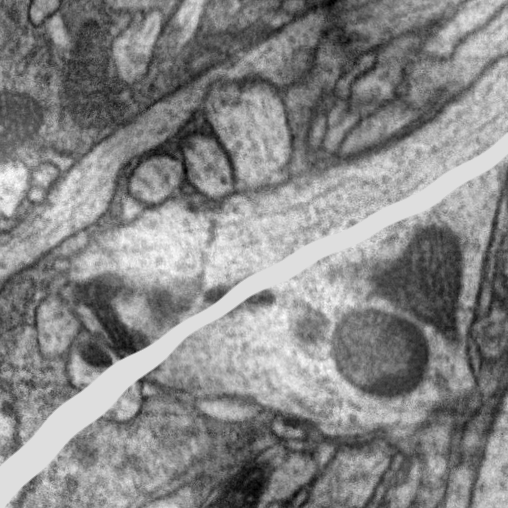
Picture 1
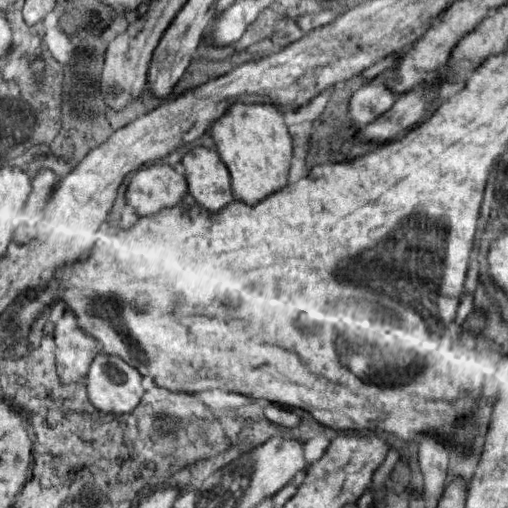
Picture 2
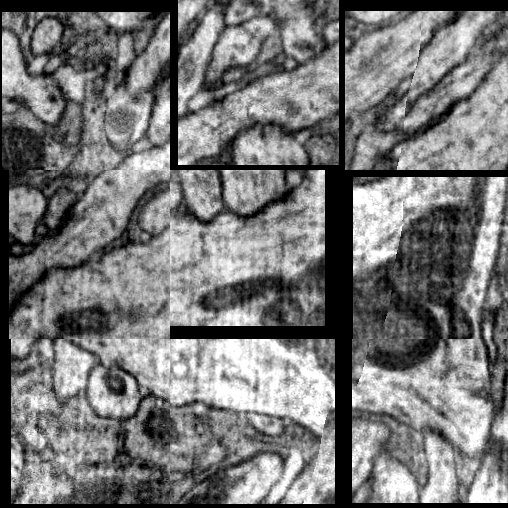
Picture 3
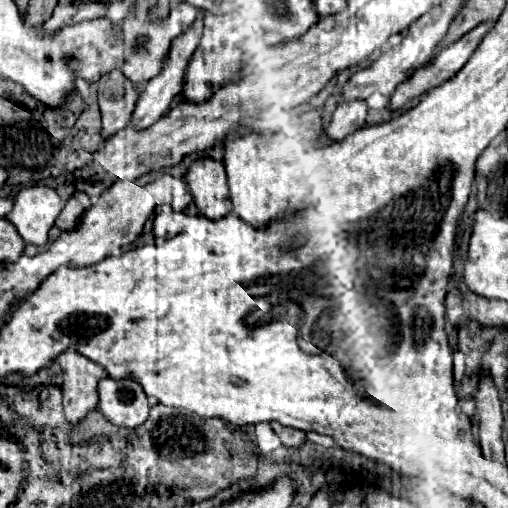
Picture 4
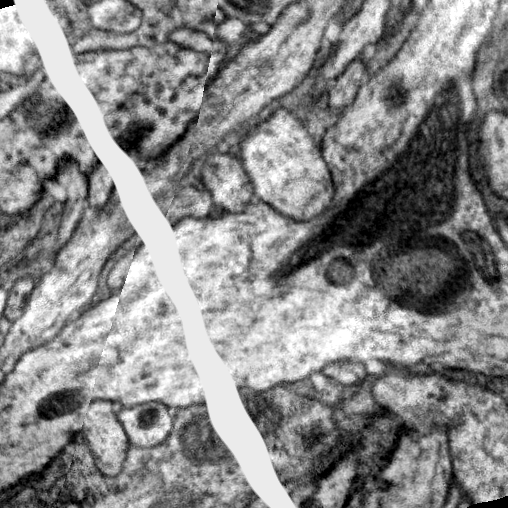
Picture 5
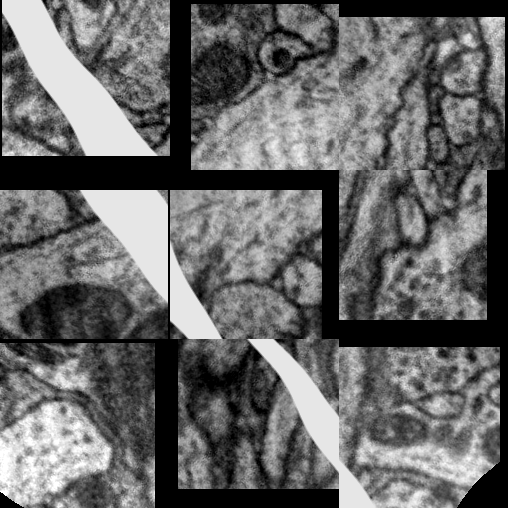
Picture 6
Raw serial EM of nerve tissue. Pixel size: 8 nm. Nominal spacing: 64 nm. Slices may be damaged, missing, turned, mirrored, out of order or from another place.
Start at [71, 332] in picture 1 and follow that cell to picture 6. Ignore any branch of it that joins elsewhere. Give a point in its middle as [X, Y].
[295, 14]

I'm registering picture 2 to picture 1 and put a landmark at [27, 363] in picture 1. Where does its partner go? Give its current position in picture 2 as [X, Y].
[45, 378]

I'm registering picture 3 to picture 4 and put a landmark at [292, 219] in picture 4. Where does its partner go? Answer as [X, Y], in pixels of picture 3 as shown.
[284, 220]

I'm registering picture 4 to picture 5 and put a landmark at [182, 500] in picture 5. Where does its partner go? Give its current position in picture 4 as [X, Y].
[132, 487]

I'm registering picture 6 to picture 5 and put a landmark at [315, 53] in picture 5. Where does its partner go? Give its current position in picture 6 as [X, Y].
[332, 387]

